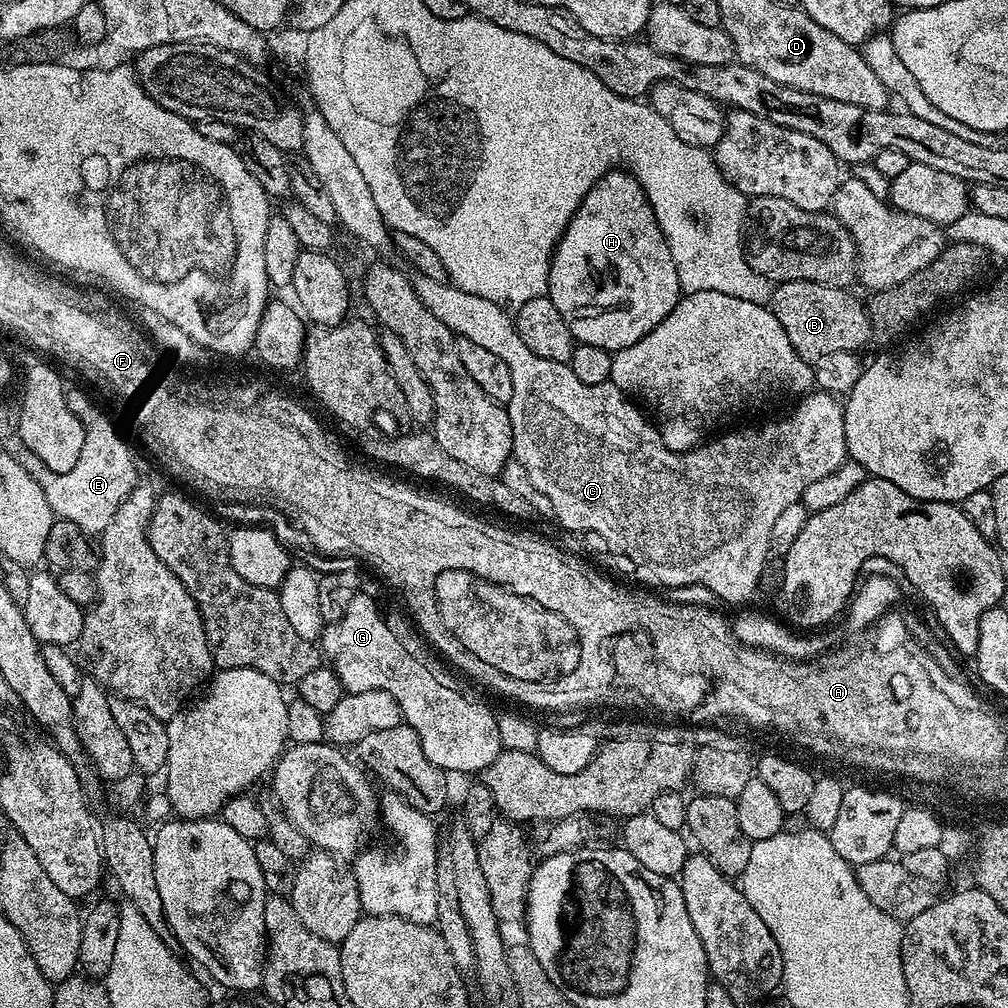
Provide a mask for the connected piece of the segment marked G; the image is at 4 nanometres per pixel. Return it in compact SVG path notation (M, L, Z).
M361 590L357 592L354 598L350 598L350 606L346 606L346 614L342 614L342 618L325 623L323 632L318 637L319 647L322 649L322 656L325 661L338 674L338 678L344 686L345 693L349 692L365 692L366 690L386 690L386 694L390 694L400 707L400 714L403 723L408 724L418 734L418 738L422 738L422 750L426 750L426 758L430 758L430 762L434 762L434 766L444 769L445 773L452 772L476 772L483 773L484 769L489 768L501 754L502 747L500 744L498 720L488 708L483 708L480 704L475 704L472 700L467 700L460 692L455 692L448 684L443 684L414 653L408 652L408 648L392 633L392 628L386 621L380 617L380 608L376 605L376 600L372 596L367 596L367 591Z

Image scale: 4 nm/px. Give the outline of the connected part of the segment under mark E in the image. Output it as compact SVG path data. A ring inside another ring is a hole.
M84 390L68 392L70 410L84 423L82 454L74 470L55 472L50 470L50 466L46 466L46 462L42 462L42 458L31 454L21 455L19 461L32 475L34 482L42 486L53 513L59 519L74 522L74 526L78 526L83 532L99 534L106 526L110 526L118 506L131 496L137 487L136 460L132 457L127 442L116 433L115 426L108 421L107 414L82 391Z

